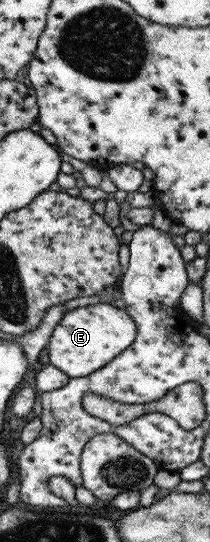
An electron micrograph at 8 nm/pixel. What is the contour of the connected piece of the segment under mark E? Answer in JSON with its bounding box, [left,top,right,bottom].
[46,302,136,378]

